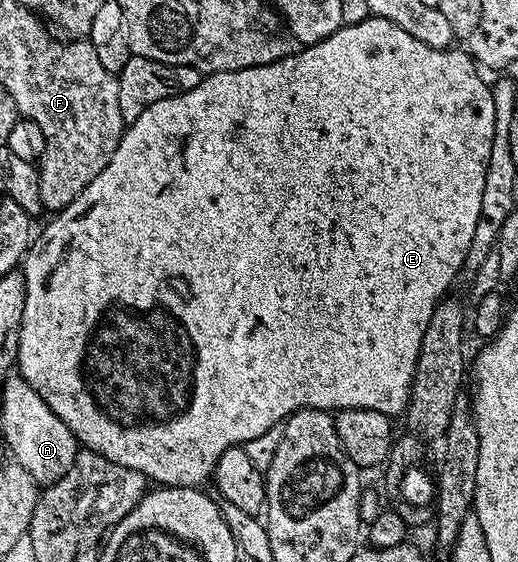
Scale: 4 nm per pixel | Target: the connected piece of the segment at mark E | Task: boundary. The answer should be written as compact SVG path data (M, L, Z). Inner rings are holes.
M370 16L370 17L368 17L368 18L367 18L367 19L366 19L366 20L362 20L362 21L361 21L361 22L359 22L359 23L358 23L358 24L350 24L350 25L349 25L349 26L345 26L345 25L341 25L341 27L340 27L340 29L339 29L339 30L336 30L336 31L334 31L334 33L333 33L333 34L331 34L331 36L330 36L330 37L329 37L329 38L323 38L323 39L322 39L322 41L320 41L320 42L313 42L313 43L311 43L311 45L309 45L309 46L308 46L308 47L307 47L307 48L304 48L304 49L301 49L301 50L300 50L300 51L299 51L299 53L295 53L295 54L291 54L291 56L289 56L289 58L283 58L283 59L282 59L282 60L278 60L278 61L277 61L277 62L271 62L271 63L270 63L270 64L266 64L266 65L265 65L265 66L251 66L251 67L250 67L250 68L242 68L242 69L241 69L241 70L227 70L227 71L226 71L226 72L218 72L218 73L217 73L217 74L206 74L206 75L203 75L203 77L201 77L201 79L200 79L200 83L199 83L199 84L198 84L198 88L190 88L190 92L182 92L182 93L181 93L181 94L179 94L179 95L178 95L178 96L170 96L170 97L169 97L169 98L167 98L167 99L166 99L166 100L158 100L158 104L150 104L150 108L148 108L148 109L147 109L147 110L146 110L146 112L144 112L144 113L143 113L143 114L142 114L142 116L138 116L138 120L134 120L134 121L133 121L133 122L131 122L131 123L130 123L130 125L129 125L129 126L128 126L128 127L127 127L127 129L125 129L125 131L124 131L124 135L122 135L122 136L121 136L121 137L120 137L120 144L119 144L119 146L118 146L118 148L117 148L117 149L116 149L116 151L115 151L115 152L114 152L114 156L110 156L110 164L108 164L108 165L107 165L107 166L106 166L106 168L104 168L104 169L103 169L103 170L102 170L102 172L98 172L98 176L94 176L94 180L90 180L90 184L86 184L86 188L82 188L82 192L78 192L78 196L74 196L74 200L73 200L73 201L72 201L72 202L71 202L71 204L69 204L69 206L66 206L66 207L64 207L64 209L63 209L63 210L61 210L61 211L59 211L59 213L57 213L57 214L56 214L56 215L55 215L55 217L53 217L53 218L56 218L56 219L54 219L54 220L53 220L53 222L52 222L52 224L51 224L51 225L50 225L50 226L48 226L48 227L46 227L46 228L45 228L45 230L44 230L44 231L42 231L42 232L41 232L41 234L40 234L40 239L38 239L38 240L37 240L37 242L36 242L36 239L35 239L35 241L33 241L33 242L32 242L32 243L31 243L31 246L30 246L30 249L29 249L29 251L28 251L28 253L27 253L27 255L26 255L26 257L25 257L25 258L24 258L24 259L23 259L23 262L22 262L22 273L23 273L23 275L24 275L24 279L25 279L25 280L26 280L26 308L22 308L22 328L21 328L21 329L20 329L20 343L19 343L19 344L18 344L18 352L17 352L17 353L16 353L16 362L17 362L17 363L18 363L18 368L19 368L19 366L20 366L20 370L18 370L18 372L19 372L19 375L20 375L20 376L21 376L21 377L23 377L23 378L25 378L25 379L27 379L27 381L28 381L28 382L29 382L29 384L30 384L30 385L32 385L32 387L33 387L33 388L34 388L34 390L35 390L35 391L36 391L36 392L38 392L38 393L39 393L39 394L43 394L43 395L44 395L44 399L45 399L45 400L46 400L46 404L47 404L47 405L48 405L48 406L49 406L49 407L50 407L50 409L52 409L52 411L53 411L53 412L54 412L54 414L55 414L55 415L56 415L56 416L58 416L58 420L62 420L62 421L63 421L63 422L65 422L65 424L67 424L67 425L68 425L68 427L69 427L69 428L70 428L70 432L71 432L71 433L72 433L72 435L74 435L74 437L76 437L76 441L77 441L77 443L79 443L79 445L80 445L80 446L81 446L81 447L84 447L84 446L86 446L86 447L84 447L84 448L85 448L85 449L86 449L86 450L87 450L87 451L90 451L90 452L91 452L91 453L93 453L93 454L101 454L101 455L102 455L102 456L106 456L106 460L114 460L114 464L122 464L122 468L130 468L130 469L131 469L131 470L133 470L133 471L134 471L134 472L142 472L142 473L143 473L143 474L145 474L145 476L147 476L147 477L148 477L148 479L150 479L150 480L151 480L151 481L152 481L152 482L153 482L153 483L156 483L156 484L163 484L163 485L164 485L164 486L192 486L192 485L193 485L193 484L196 484L196 483L199 483L199 482L196 482L196 481L198 481L198 480L199 480L199 479L200 479L200 478L201 478L201 477L202 477L202 476L203 476L203 475L204 475L204 474L205 474L205 473L206 473L206 472L207 472L207 471L208 471L208 473L209 473L209 472L210 472L210 471L211 471L211 470L212 470L212 469L213 469L213 466L214 466L214 465L215 465L215 462L216 462L216 461L217 461L217 459L219 459L219 458L220 458L220 456L221 456L221 454L222 454L222 452L226 452L226 451L227 451L227 450L228 450L228 448L229 448L229 446L243 446L243 445L244 445L244 443L245 443L245 442L249 442L249 441L250 441L250 440L254 440L254 436L262 436L262 432L266 432L266 431L267 431L267 430L269 430L269 429L270 429L270 428L274 428L274 427L275 427L275 426L280 426L280 425L281 425L281 423L283 423L283 422L284 422L284 421L285 421L285 419L287 419L287 418L288 418L288 417L289 417L289 415L291 415L291 414L293 414L293 413L294 413L294 412L295 412L295 410L301 410L301 409L302 409L302 408L303 408L303 407L309 407L309 408L312 408L312 409L318 409L318 410L327 410L327 411L329 411L329 412L335 412L335 411L337 411L337 410L349 410L349 409L350 409L350 408L366 408L366 409L367 409L367 410L377 410L377 411L378 411L378 412L382 412L382 413L383 413L383 414L387 414L387 415L389 415L389 416L397 416L397 415L396 415L396 414L400 414L400 415L403 415L403 414L404 414L404 413L405 413L405 411L407 411L407 409L408 409L408 396L409 396L409 394L411 394L411 393L412 393L412 377L413 377L413 376L414 376L414 372L415 372L415 371L416 371L416 365L417 365L417 364L418 364L418 358L419 358L419 350L420 350L420 349L421 349L421 348L422 348L422 338L423 338L423 336L424 336L424 335L425 335L425 333L426 333L426 328L427 328L427 325L428 325L428 324L430 324L430 318L431 318L431 313L432 313L432 312L434 312L434 310L435 310L435 306L436 306L436 305L438 305L438 303L439 303L439 302L440 302L440 300L441 300L441 299L442 299L442 298L444 298L444 297L445 297L445 295L447 295L447 294L448 294L448 293L449 293L449 291L451 291L451 290L452 290L452 289L450 289L450 288L451 288L451 286L452 286L452 281L454 281L454 280L455 280L455 278L456 278L456 273L458 273L458 272L459 272L459 270L460 270L460 269L462 269L462 268L463 268L463 266L464 266L464 261L466 261L466 260L467 260L467 261L469 261L469 258L470 258L470 251L471 251L471 248L472 248L472 241L473 241L473 240L474 240L474 228L478 228L478 216L479 216L479 215L480 215L480 213L481 213L481 212L482 212L482 187L483 187L483 186L485 186L485 185L486 185L486 168L487 168L487 167L488 167L488 165L489 165L489 164L490 164L490 152L491 152L491 151L492 151L492 149L493 149L493 148L494 148L494 140L495 140L495 139L496 139L496 101L495 101L495 100L494 100L494 96L493 96L493 95L492 95L492 87L491 87L491 85L489 85L489 83L488 83L488 82L487 82L487 81L486 81L486 82L485 82L485 83L484 83L484 78L483 78L483 76L482 76L482 75L484 75L484 74L483 74L483 73L482 73L482 70L481 70L481 67L480 67L480 66L479 66L479 65L478 65L478 63L477 63L477 61L476 61L476 59L474 59L474 57L473 57L473 56L472 56L472 54L470 54L470 53L469 53L469 51L468 51L468 50L467 50L467 49L464 49L464 48L462 48L462 50L456 50L456 49L457 49L457 48L445 48L445 49L442 49L442 50L439 50L439 49L438 49L438 48L434 48L434 47L433 47L433 46L431 46L431 45L430 45L430 44L422 44L422 40L418 40L418 39L417 39L417 38L415 38L415 37L414 37L414 36L410 36L410 32L406 32L406 28L398 28L398 24L394 24L394 23L393 23L393 22L391 22L391 21L390 21L390 20L382 20L382 19L381 19L381 18L378 18L378 17L375 17L375 16Z

